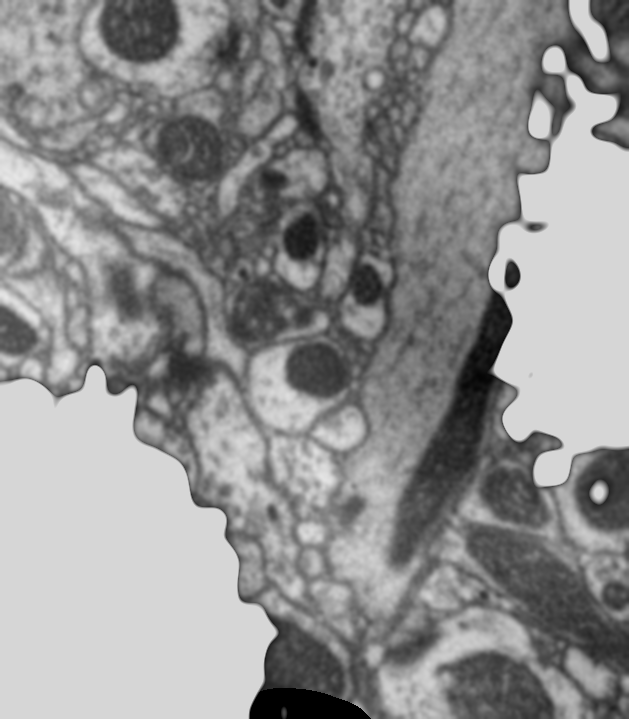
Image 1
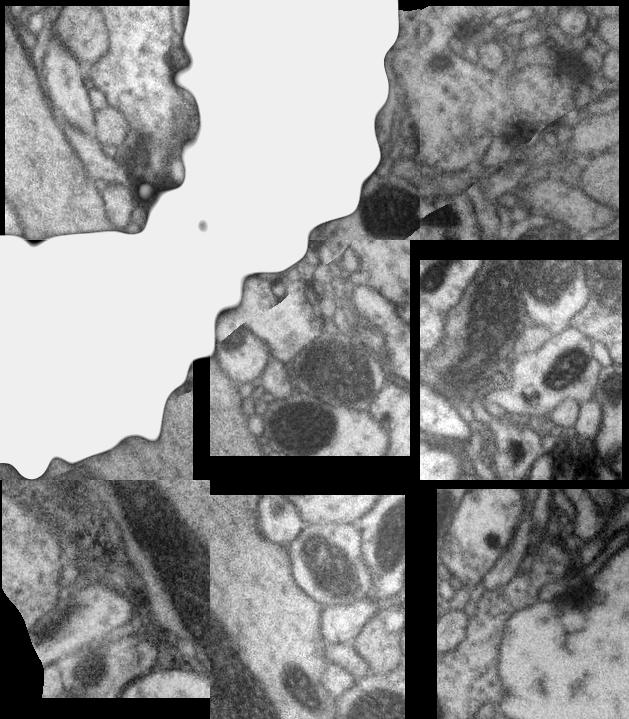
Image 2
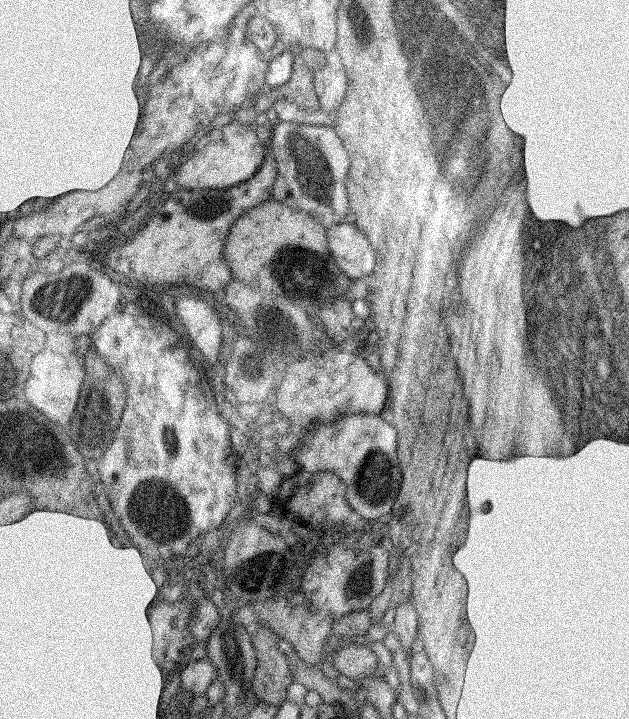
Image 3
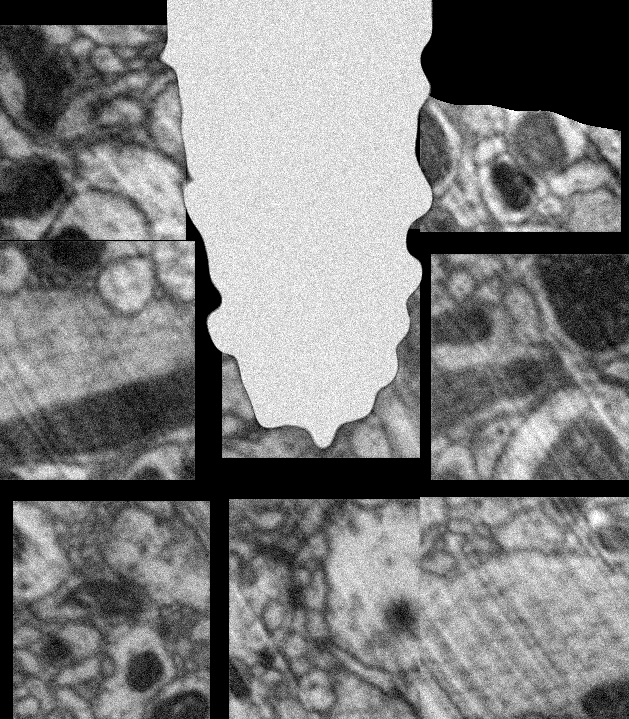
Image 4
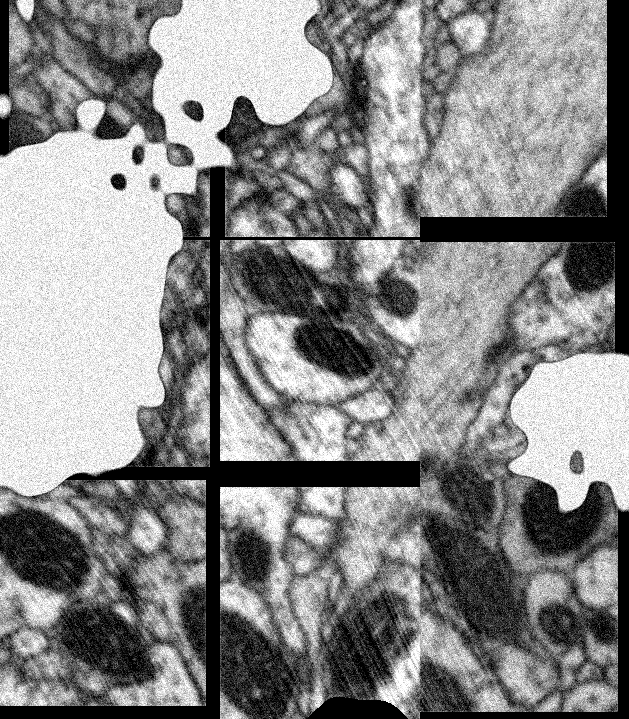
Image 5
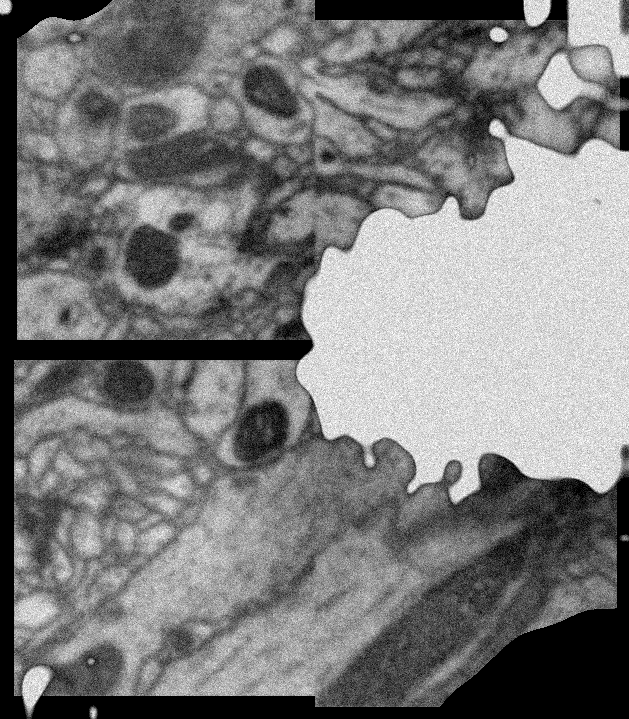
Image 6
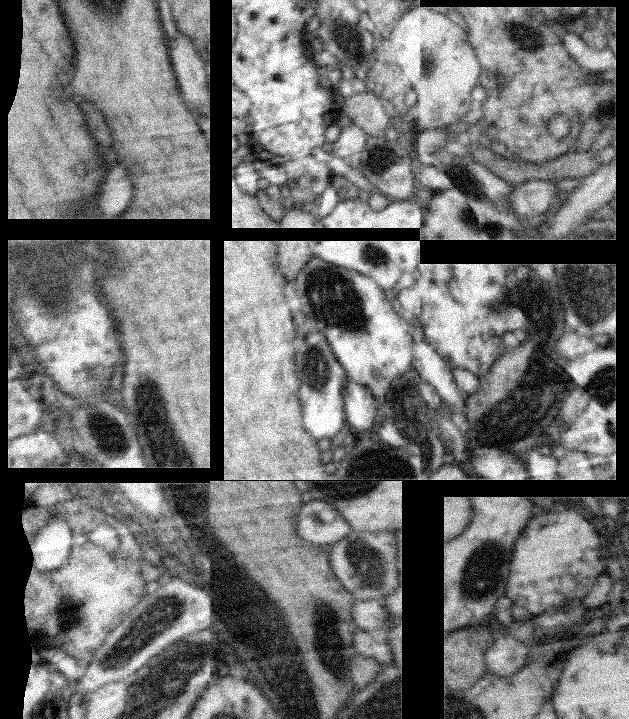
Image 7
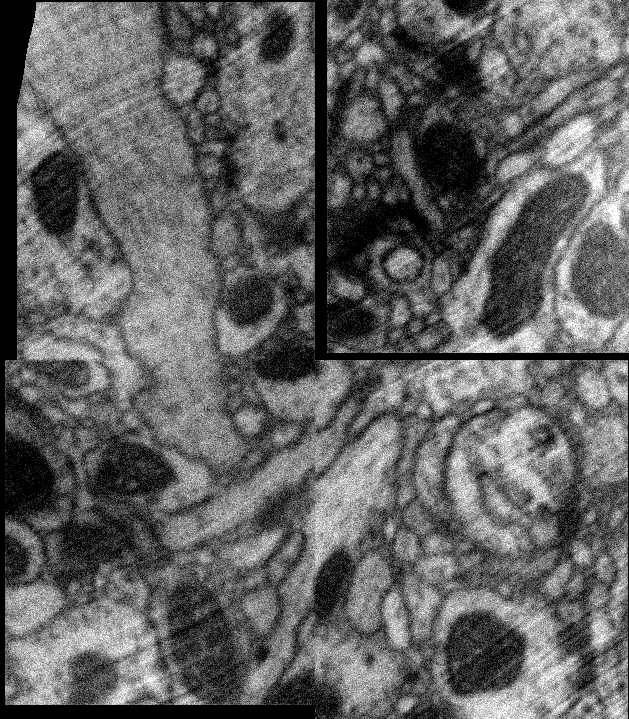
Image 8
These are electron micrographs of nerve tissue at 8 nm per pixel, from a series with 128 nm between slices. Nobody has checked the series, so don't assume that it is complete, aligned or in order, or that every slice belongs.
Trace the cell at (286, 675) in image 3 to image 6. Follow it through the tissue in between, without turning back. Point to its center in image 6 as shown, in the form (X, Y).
(61, 415)

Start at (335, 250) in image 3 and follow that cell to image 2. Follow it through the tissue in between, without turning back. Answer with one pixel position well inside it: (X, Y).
(278, 520)

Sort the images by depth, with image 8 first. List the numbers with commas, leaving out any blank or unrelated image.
8, 5, 1, 4, 7, 2, 6, 3

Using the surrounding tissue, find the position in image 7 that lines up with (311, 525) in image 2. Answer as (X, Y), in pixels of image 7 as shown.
(364, 531)

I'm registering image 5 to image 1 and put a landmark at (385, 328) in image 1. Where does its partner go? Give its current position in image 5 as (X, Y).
(409, 331)

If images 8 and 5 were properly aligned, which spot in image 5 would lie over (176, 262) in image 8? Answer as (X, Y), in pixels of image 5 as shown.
(460, 300)

